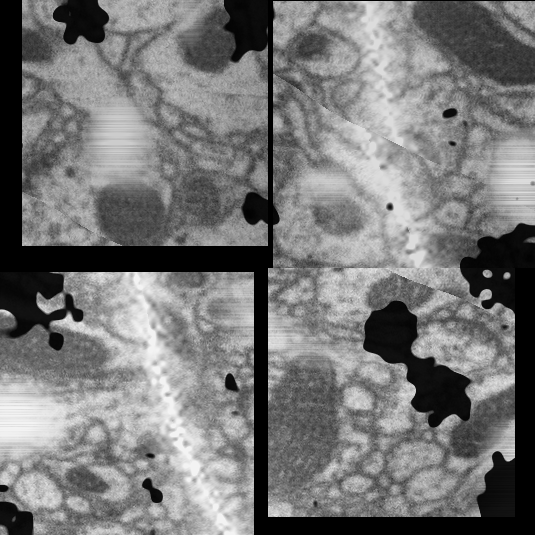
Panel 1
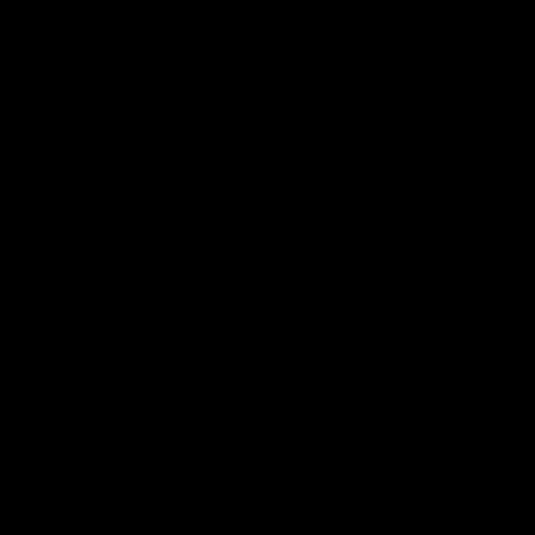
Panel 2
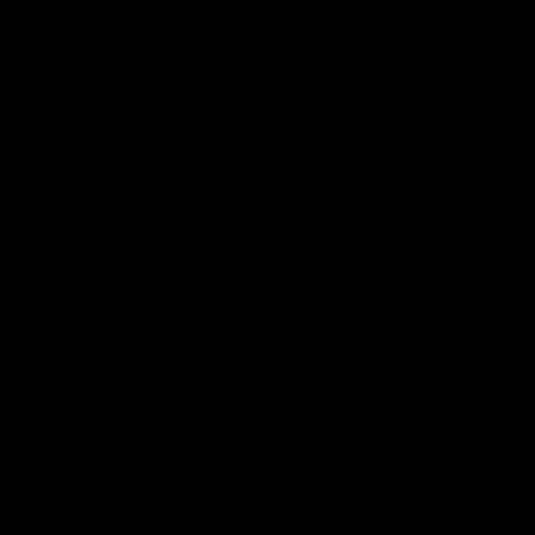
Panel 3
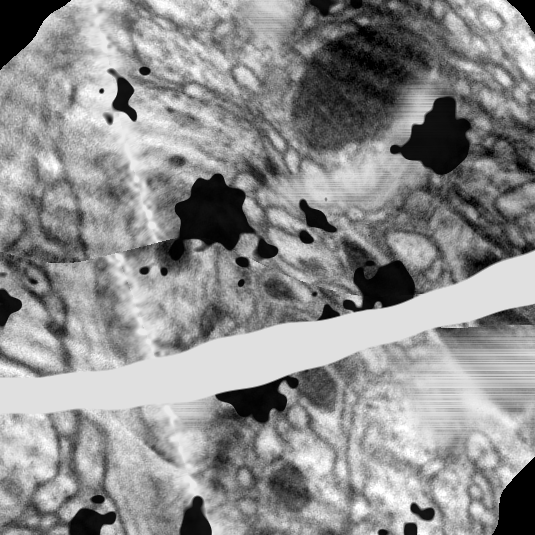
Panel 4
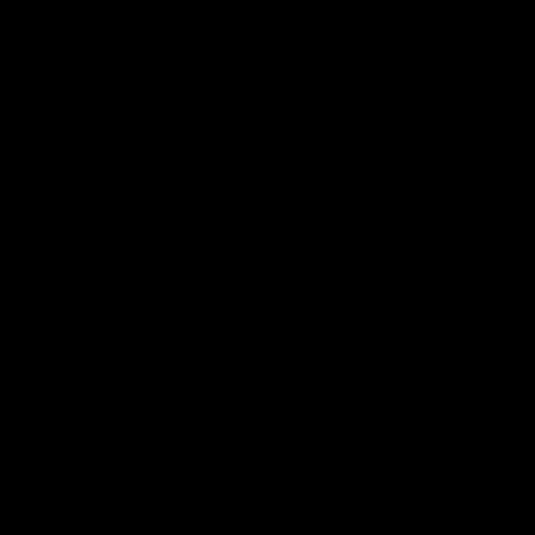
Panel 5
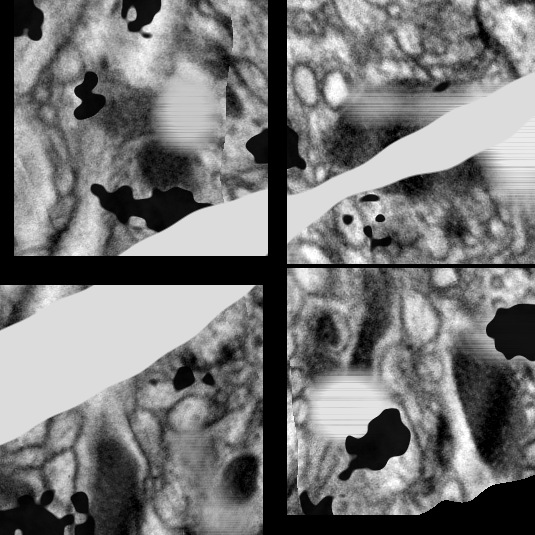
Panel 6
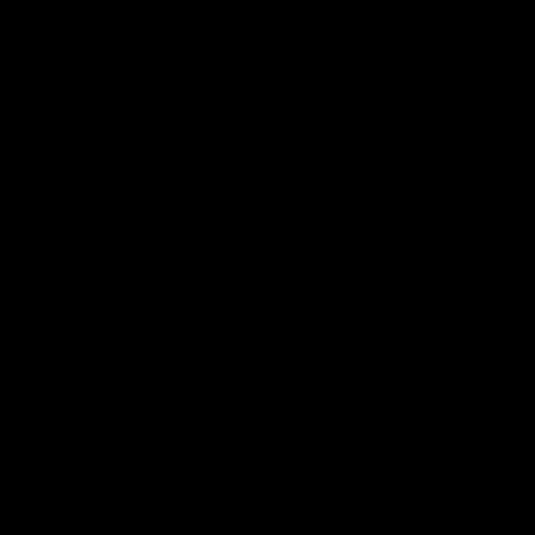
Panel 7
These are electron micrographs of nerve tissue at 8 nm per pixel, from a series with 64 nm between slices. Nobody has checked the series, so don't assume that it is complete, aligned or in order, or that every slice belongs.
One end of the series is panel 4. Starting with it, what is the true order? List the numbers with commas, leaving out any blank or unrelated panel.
4, 6, 1

